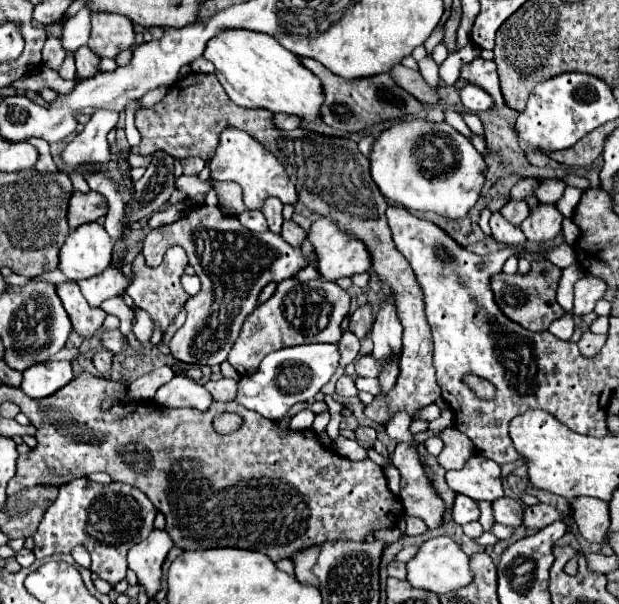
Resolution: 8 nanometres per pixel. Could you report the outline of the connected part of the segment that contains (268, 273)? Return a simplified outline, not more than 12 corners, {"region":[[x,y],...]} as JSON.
{"region":[[196,205],[142,247],[180,245],[202,281],[168,347],[226,359],[266,283],[316,261],[220,207]]}

